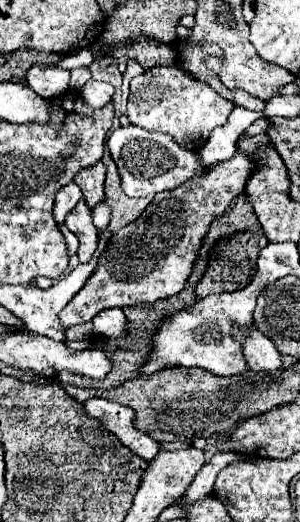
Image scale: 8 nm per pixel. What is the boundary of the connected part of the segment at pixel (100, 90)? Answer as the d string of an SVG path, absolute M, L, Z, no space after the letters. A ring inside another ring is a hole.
M90 79L82 87L80 94L86 99L88 105L102 107L102 105L106 105L111 100L114 94L114 87L107 82Z

